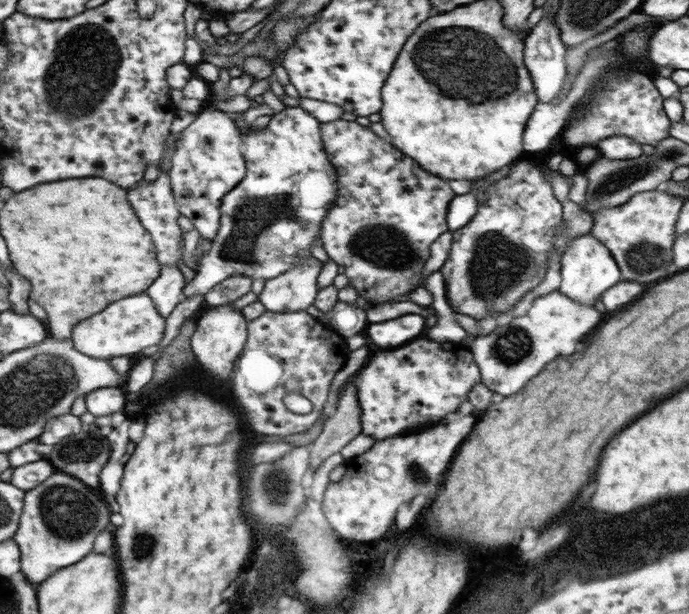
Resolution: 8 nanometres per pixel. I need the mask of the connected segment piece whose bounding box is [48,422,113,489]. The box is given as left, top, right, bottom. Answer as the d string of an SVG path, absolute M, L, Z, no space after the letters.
M95 422L90 429L65 438L48 459L60 471L101 489L101 474L112 460L113 446L105 429Z

